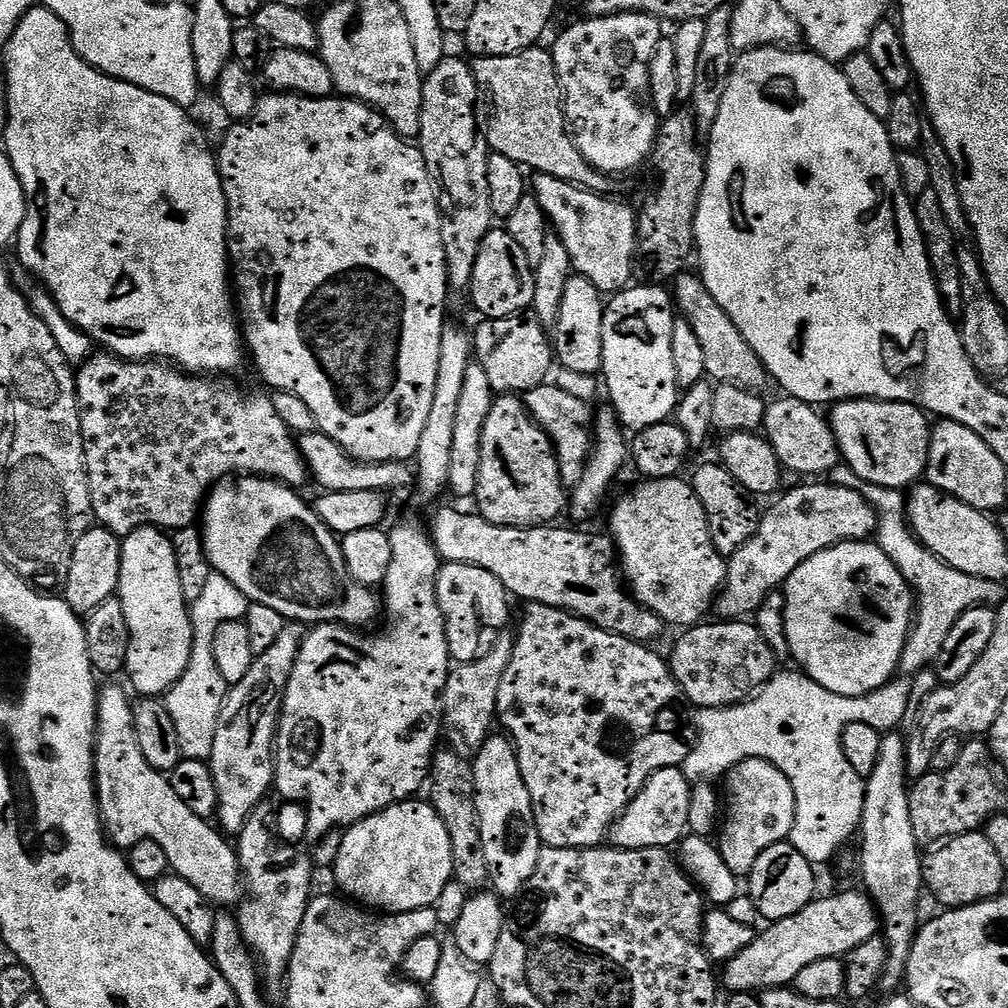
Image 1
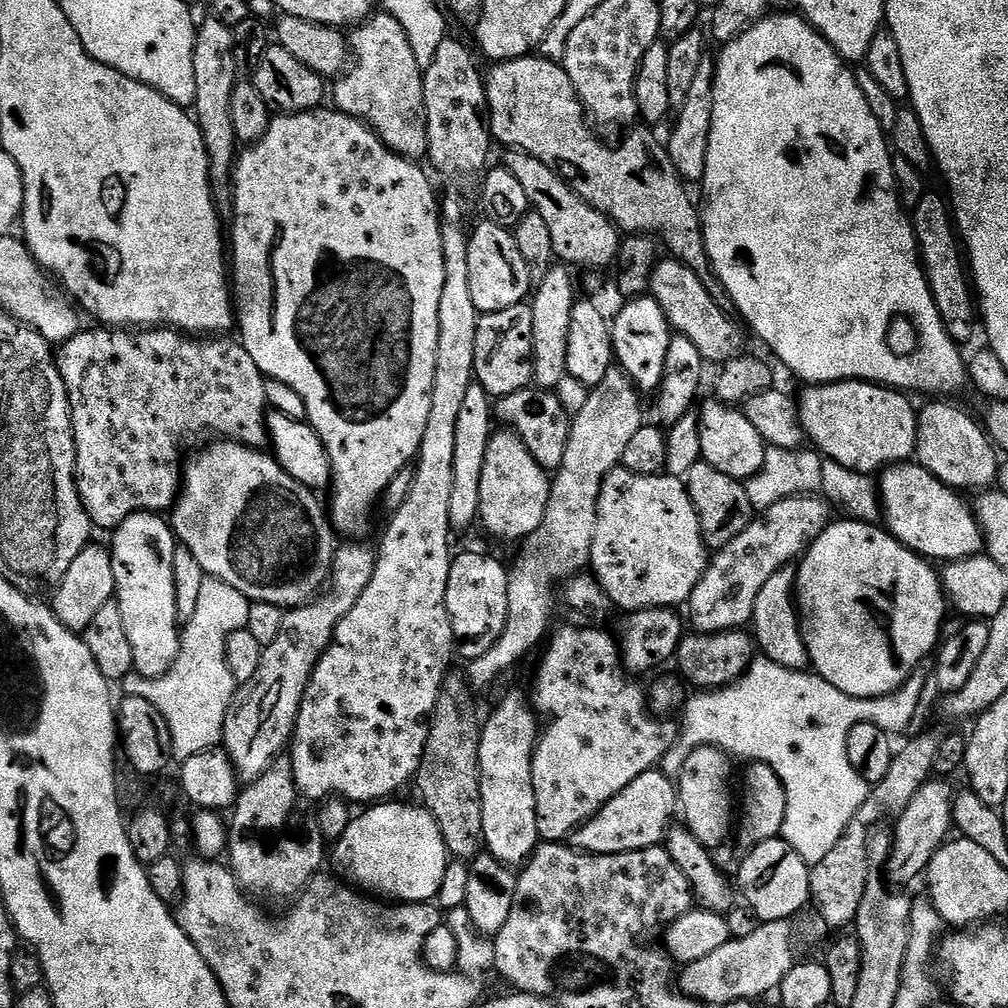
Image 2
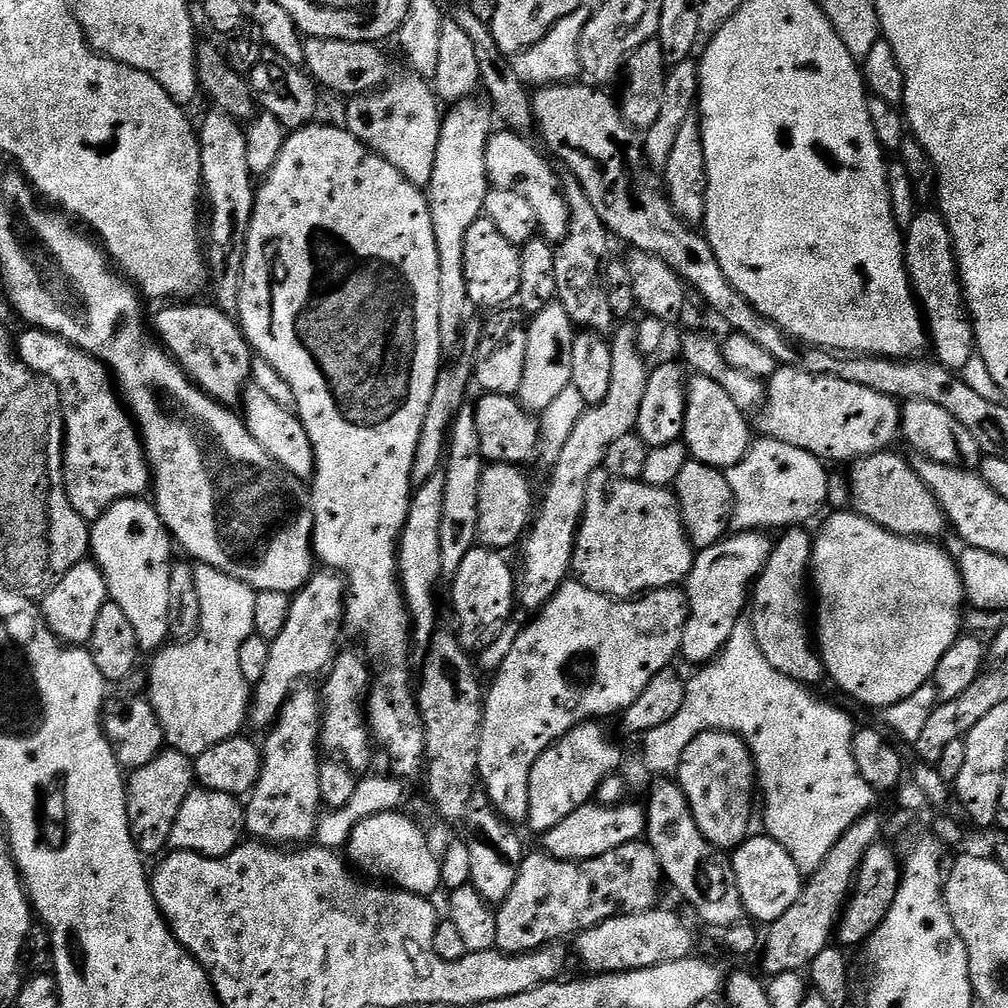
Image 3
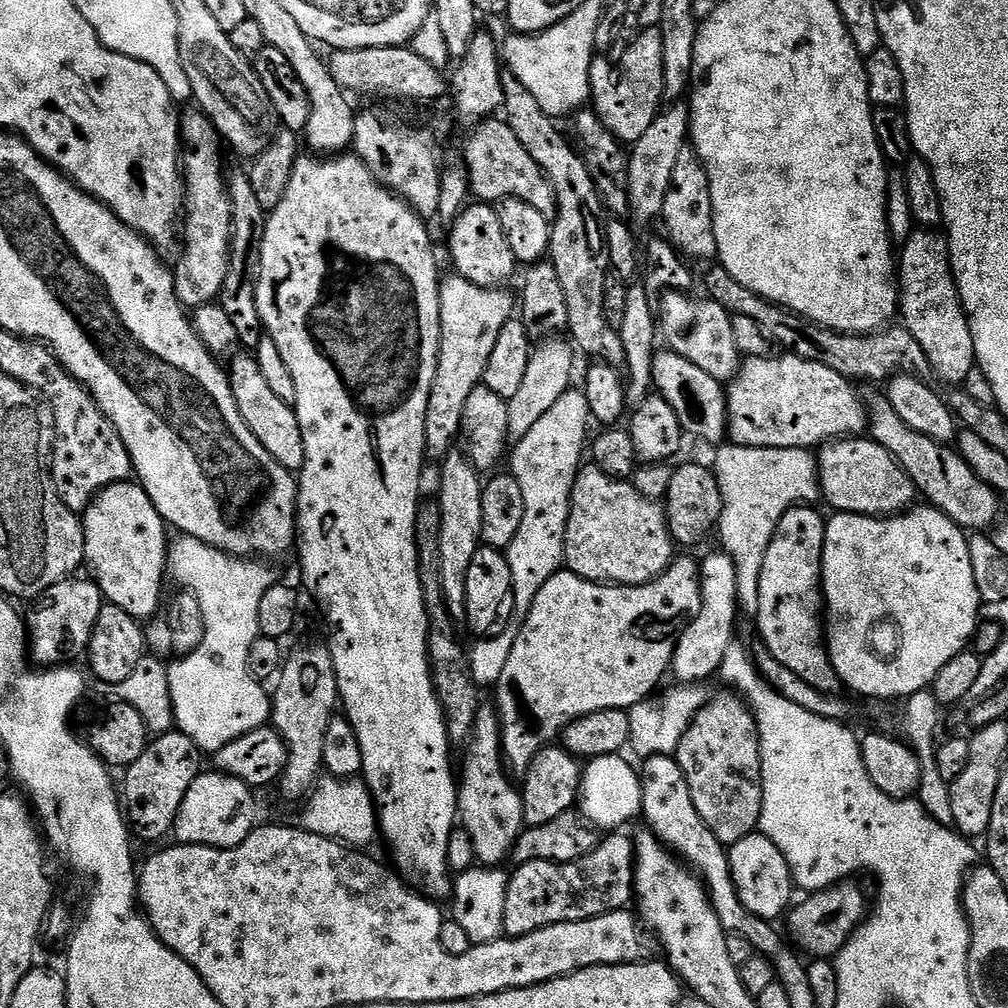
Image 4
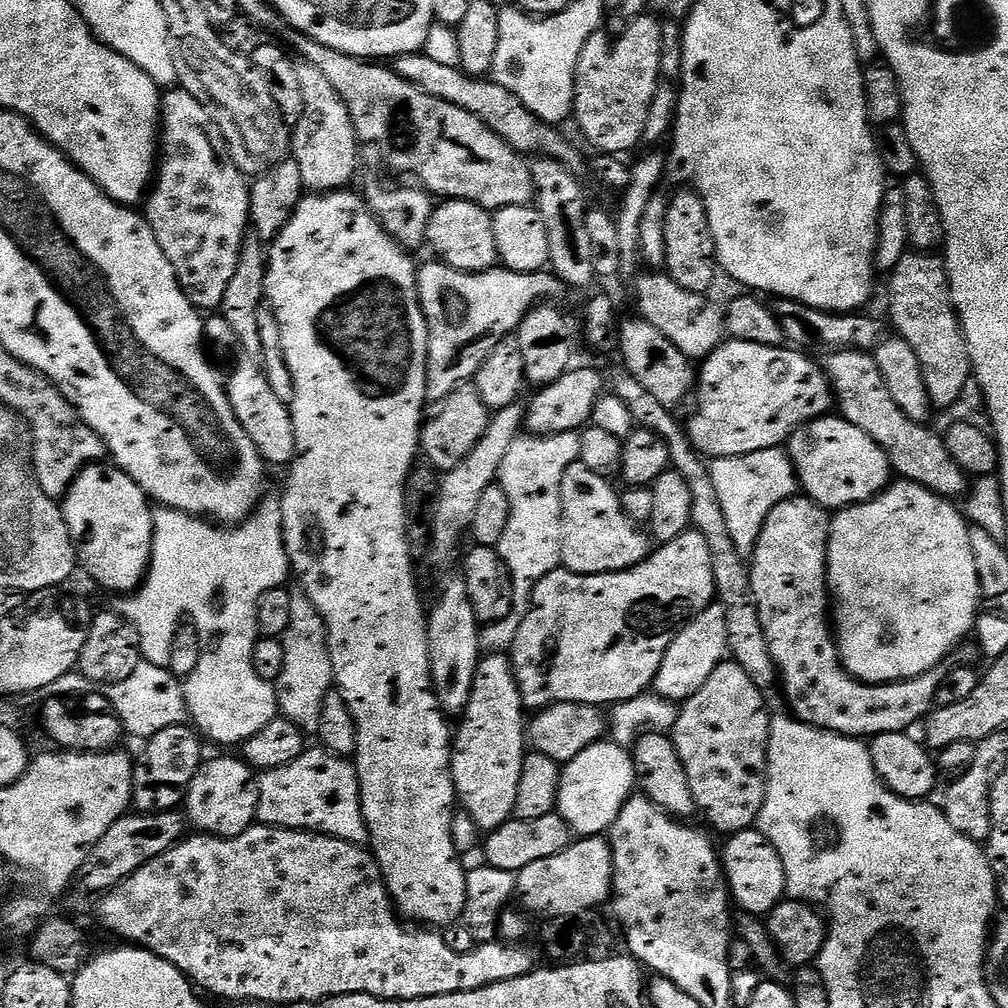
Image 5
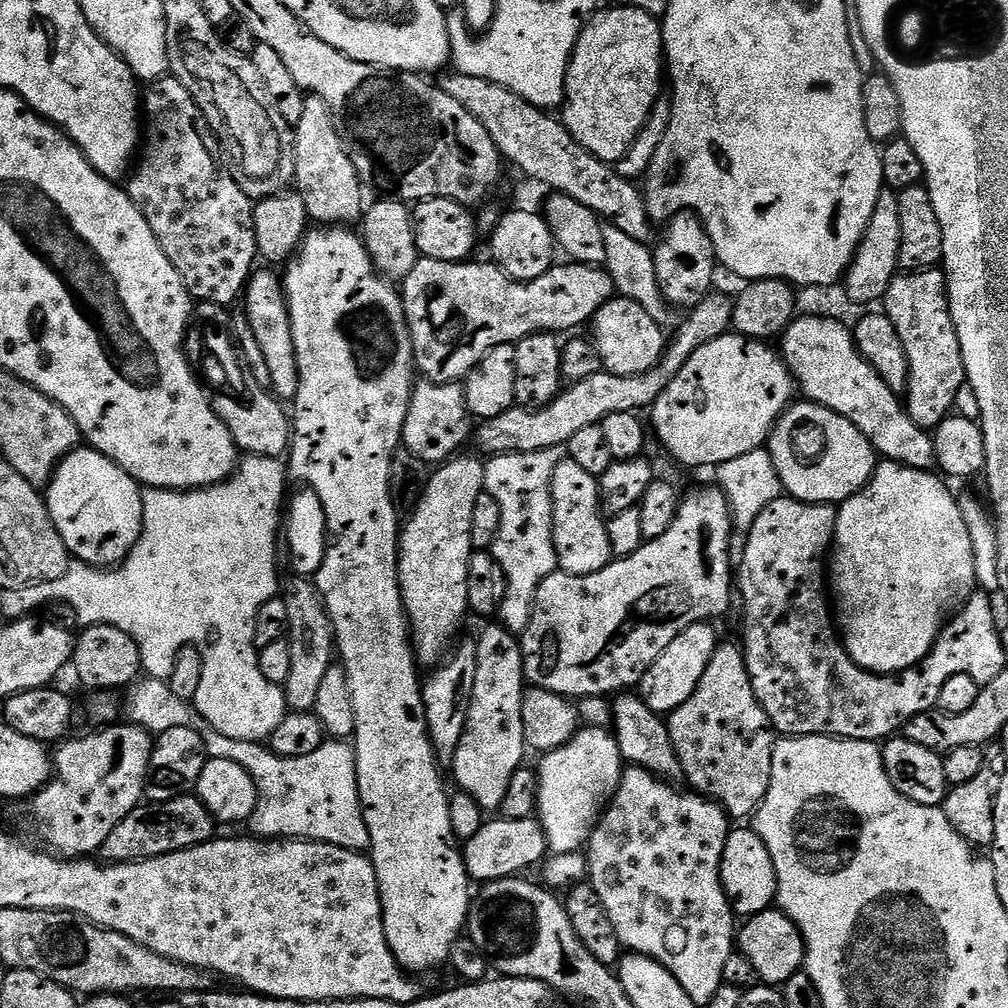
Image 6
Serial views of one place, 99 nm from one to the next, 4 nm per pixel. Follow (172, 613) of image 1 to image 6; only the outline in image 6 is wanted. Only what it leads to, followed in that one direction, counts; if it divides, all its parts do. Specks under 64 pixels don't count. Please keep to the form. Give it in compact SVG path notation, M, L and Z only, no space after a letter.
M91 446L76 448L69 456L60 459L60 464L52 471L52 478L46 489L48 513L62 534L62 542L69 553L81 564L91 564L93 568L109 569L124 563L130 550L138 542L142 530L142 498L144 492L141 485L122 466L118 466L110 458L106 458Z

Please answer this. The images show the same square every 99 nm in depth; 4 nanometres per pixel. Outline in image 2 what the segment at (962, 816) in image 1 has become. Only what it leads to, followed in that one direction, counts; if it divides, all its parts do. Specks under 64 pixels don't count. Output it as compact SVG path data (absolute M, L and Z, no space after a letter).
M933 778L927 784L922 786L922 790L918 790L918 794L914 794L914 798L910 798L910 806L906 806L906 810L902 810L900 816L895 817L896 832L892 837L892 852L888 856L886 865L886 880L892 886L904 886L900 884L908 884L911 880L916 880L925 875L928 871L928 863L934 858L934 854L949 839L954 825L952 821L952 803L954 797L954 789L951 784L944 778Z

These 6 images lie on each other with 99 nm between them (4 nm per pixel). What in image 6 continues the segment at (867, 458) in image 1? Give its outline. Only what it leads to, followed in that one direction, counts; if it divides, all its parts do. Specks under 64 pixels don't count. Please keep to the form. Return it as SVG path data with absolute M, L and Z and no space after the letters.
M725 334L706 342L706 346L690 354L690 362L678 370L678 374L662 390L659 398L652 403L650 428L656 431L660 444L680 464L688 468L708 468L730 462L730 458L742 458L750 450L765 447L772 429L780 415L793 403L792 392L797 391L792 372L784 365L779 351L772 352L767 343L752 340L739 334Z

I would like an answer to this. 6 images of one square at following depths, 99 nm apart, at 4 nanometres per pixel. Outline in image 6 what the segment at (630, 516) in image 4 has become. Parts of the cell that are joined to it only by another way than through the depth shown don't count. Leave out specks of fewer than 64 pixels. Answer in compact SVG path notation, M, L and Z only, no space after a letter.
M567 458L554 466L552 475L552 533L559 571L585 576L602 570L614 557L606 517L600 511L600 486L597 477L586 474L578 462Z

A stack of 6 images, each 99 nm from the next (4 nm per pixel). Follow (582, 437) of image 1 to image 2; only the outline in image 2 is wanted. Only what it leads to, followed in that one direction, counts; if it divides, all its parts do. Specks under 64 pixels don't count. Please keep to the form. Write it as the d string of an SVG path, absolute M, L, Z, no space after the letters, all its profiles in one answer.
M529 386L514 394L499 397L494 404L494 416L505 429L514 431L518 438L534 454L534 462L542 466L545 472L554 474L562 466L562 457L566 454L566 444L570 438L572 422L570 413L562 406L555 391L547 388Z

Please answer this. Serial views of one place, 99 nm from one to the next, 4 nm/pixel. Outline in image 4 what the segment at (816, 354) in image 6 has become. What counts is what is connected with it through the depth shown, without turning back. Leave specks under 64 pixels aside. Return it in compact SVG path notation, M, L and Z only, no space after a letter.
M883 391L872 392L866 396L868 414L867 431L878 446L887 450L900 463L902 470L914 482L917 493L925 496L927 503L942 514L946 514L957 526L972 534L980 534L995 525L1001 511L998 493L986 486L966 466L959 452L951 447L926 438L926 434L918 434L894 414L894 406L890 406L887 395Z

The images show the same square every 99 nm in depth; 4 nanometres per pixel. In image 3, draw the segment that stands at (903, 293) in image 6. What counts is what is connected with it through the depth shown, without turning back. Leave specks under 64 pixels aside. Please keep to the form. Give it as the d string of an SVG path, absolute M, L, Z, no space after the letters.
M920 210L903 237L904 265L908 268L912 290L922 309L931 351L936 351L935 359L942 366L953 370L964 368L976 352L976 335L968 305L964 302L964 288L960 285L956 248L952 245L950 230L939 211Z

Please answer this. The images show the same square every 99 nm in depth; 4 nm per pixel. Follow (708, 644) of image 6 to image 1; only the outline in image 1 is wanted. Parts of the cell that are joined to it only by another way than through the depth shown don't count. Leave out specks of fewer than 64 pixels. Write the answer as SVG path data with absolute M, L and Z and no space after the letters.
M804 482L801 488L792 488L769 512L765 511L760 518L760 525L750 538L736 553L727 557L728 573L724 579L724 587L714 601L714 612L724 620L738 620L751 617L762 606L762 602L770 593L777 591L784 581L806 562L806 558L814 558L822 550L847 540L867 540L876 531L876 512L866 502L860 492L852 488L843 488L831 482Z

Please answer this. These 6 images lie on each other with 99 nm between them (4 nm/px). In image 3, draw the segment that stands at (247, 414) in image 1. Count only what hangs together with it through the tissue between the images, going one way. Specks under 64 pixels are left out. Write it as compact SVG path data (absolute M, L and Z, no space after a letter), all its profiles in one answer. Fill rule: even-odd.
M180 302L177 308L164 308L156 316L156 332L161 336L163 347L172 359L179 362L190 379L202 389L207 396L213 396L219 404L236 406L243 401L244 390L252 378L252 362L254 353L239 323L233 317L216 307L215 303L196 304L200 302ZM29 327L28 332L24 332L21 336L17 335L14 340L16 355L21 362L27 366L32 372L37 372L40 376L50 378L50 382L54 382L54 386L58 386L60 395L64 401L64 485L66 486L66 494L70 498L70 504L74 506L74 510L78 510L78 514L86 521L95 522L98 518L102 518L102 514L106 514L108 510L120 500L134 500L145 495L144 491L153 487L152 465L148 463L148 453L144 451L144 441L140 438L140 430L136 426L136 421L132 419L123 399L118 395L117 389L114 387L113 377L110 375L107 367L101 360L91 356L89 352L84 352L81 348L77 348L75 344L67 344L60 336L55 336L52 332L45 332L42 328Z

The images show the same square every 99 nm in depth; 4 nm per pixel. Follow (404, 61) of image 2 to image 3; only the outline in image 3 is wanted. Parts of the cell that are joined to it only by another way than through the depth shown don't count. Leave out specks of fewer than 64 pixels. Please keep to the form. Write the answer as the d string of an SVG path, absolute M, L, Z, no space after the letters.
M407 75L401 80L393 79L387 86L369 92L367 96L351 97L347 101L343 123L358 142L386 158L398 174L424 190L430 182L430 174L434 174L434 162L438 158L442 104L425 77Z

